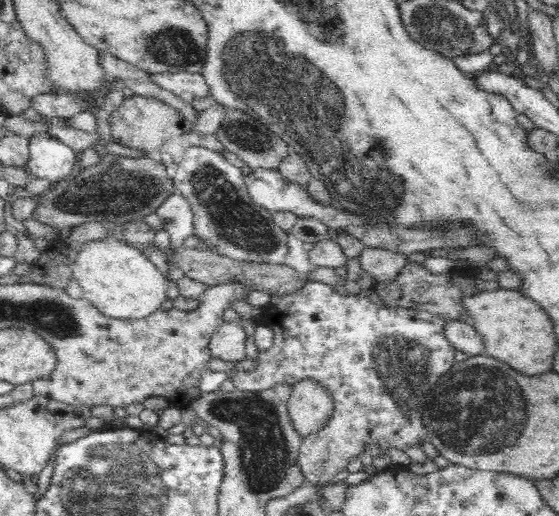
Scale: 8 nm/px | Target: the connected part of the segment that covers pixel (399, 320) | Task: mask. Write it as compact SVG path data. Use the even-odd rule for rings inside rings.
M308 282L300 290L284 296L288 298L284 306L278 306L278 312L284 314L282 318L274 316L274 297L264 310L262 326L270 326L274 330L273 346L259 352L256 360L258 366L250 373L238 372L229 375L236 386L236 390L246 392L262 392L278 384L296 385L297 382L312 380L324 385L334 401L334 412L328 424L318 433L303 438L299 448L298 465L302 469L304 480L311 485L318 482L330 482L338 472L346 470L350 458L358 456L366 444L382 444L394 448L406 448L412 444L420 444L426 440L427 428L424 428L424 396L429 396L434 384L439 378L448 373L457 364L455 352L446 338L446 320L421 309L406 309L401 307L380 307L372 302L368 293L360 296L342 296L332 285L324 282ZM350 304L350 332L316 332L320 326L320 312L330 312L336 306ZM282 324L292 330L284 332Z

